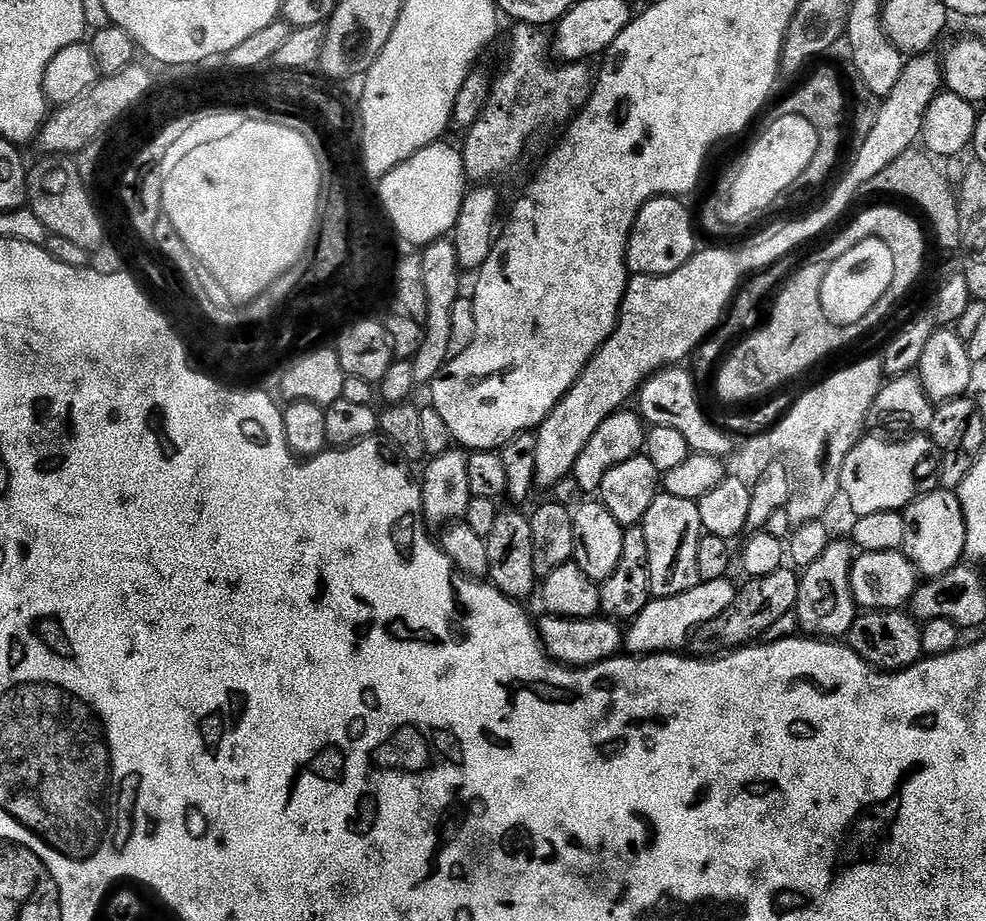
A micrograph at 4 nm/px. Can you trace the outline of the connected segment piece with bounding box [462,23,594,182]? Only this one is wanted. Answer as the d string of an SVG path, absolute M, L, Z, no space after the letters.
M517 23L513 28L516 29L513 30L512 37L510 37L508 40L508 61L501 66L500 77L497 75L495 79L493 79L492 89L488 95L488 105L482 110L482 114L478 118L478 122L474 122L474 126L467 129L465 135L468 137L466 137L464 140L464 148L462 147L462 155L464 158L464 175L469 181L476 180L472 182L496 182L492 180L498 179L499 176L506 175L507 172L510 171L511 168L523 158L524 143L526 143L527 140L535 134L535 132L542 131L547 124L561 124L561 126L567 125L569 121L575 117L576 113L579 112L585 104L587 104L588 97L591 96L594 91L594 72L593 69L591 72L591 70L587 68L589 66L587 63L581 62L578 64L565 64L563 62L553 62L550 59L550 36L549 33L544 33L547 31L541 30L535 24Z

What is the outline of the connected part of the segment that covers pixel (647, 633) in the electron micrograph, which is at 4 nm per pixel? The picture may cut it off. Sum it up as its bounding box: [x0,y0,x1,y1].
[623,578,738,656]

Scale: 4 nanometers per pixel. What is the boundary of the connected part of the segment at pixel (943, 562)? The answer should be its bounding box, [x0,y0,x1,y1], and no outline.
[902,490,966,580]

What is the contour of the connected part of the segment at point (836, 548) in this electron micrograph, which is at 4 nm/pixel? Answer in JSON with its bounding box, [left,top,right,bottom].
[794,539,858,638]

